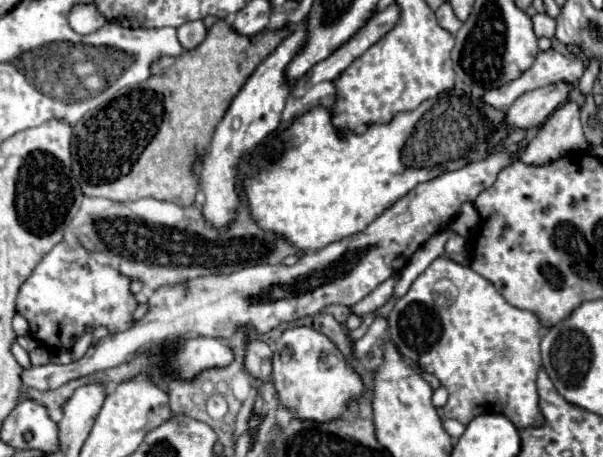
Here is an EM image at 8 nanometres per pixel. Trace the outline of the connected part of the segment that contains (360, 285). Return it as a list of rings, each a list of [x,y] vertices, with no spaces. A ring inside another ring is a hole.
[[[496,151],[484,161],[464,165],[464,169],[442,173],[440,177],[416,185],[408,195],[388,207],[364,231],[352,237],[326,245],[320,251],[304,253],[296,265],[250,265],[228,275],[196,277],[184,285],[162,285],[150,295],[150,311],[128,331],[106,335],[80,361],[70,365],[48,363],[22,371],[24,385],[32,389],[58,389],[60,385],[86,377],[110,367],[122,365],[128,357],[146,345],[160,343],[168,337],[182,337],[188,333],[228,339],[240,327],[254,327],[256,333],[268,333],[280,323],[298,321],[316,315],[326,305],[354,305],[370,295],[388,277],[398,275],[414,251],[422,247],[438,229],[442,231],[456,215],[464,201],[474,201],[488,189],[496,175],[508,167],[516,157],[508,151]]]

